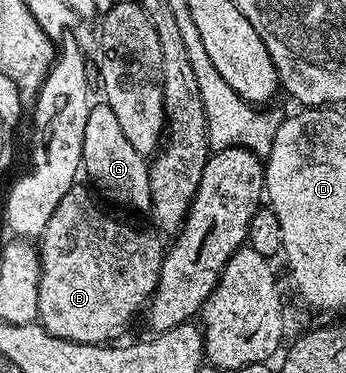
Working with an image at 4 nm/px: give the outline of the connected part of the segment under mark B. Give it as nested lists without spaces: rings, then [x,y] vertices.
[[[73,185],[65,193],[63,200],[59,200],[59,208],[51,212],[51,220],[47,220],[41,233],[41,279],[37,317],[39,325],[52,338],[62,338],[68,342],[109,344],[120,339],[117,337],[124,332],[125,325],[140,310],[142,313],[146,309],[149,299],[157,290],[163,245],[161,246],[160,240],[156,238],[158,235],[152,229],[149,231],[141,226],[132,226],[131,223],[101,210],[100,204],[93,199],[94,191],[88,185],[81,185]]]

